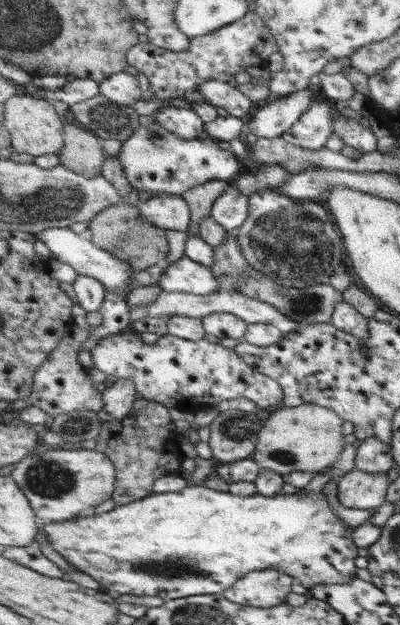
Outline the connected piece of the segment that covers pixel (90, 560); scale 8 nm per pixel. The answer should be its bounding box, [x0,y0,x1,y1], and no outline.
[41,484,359,601]

